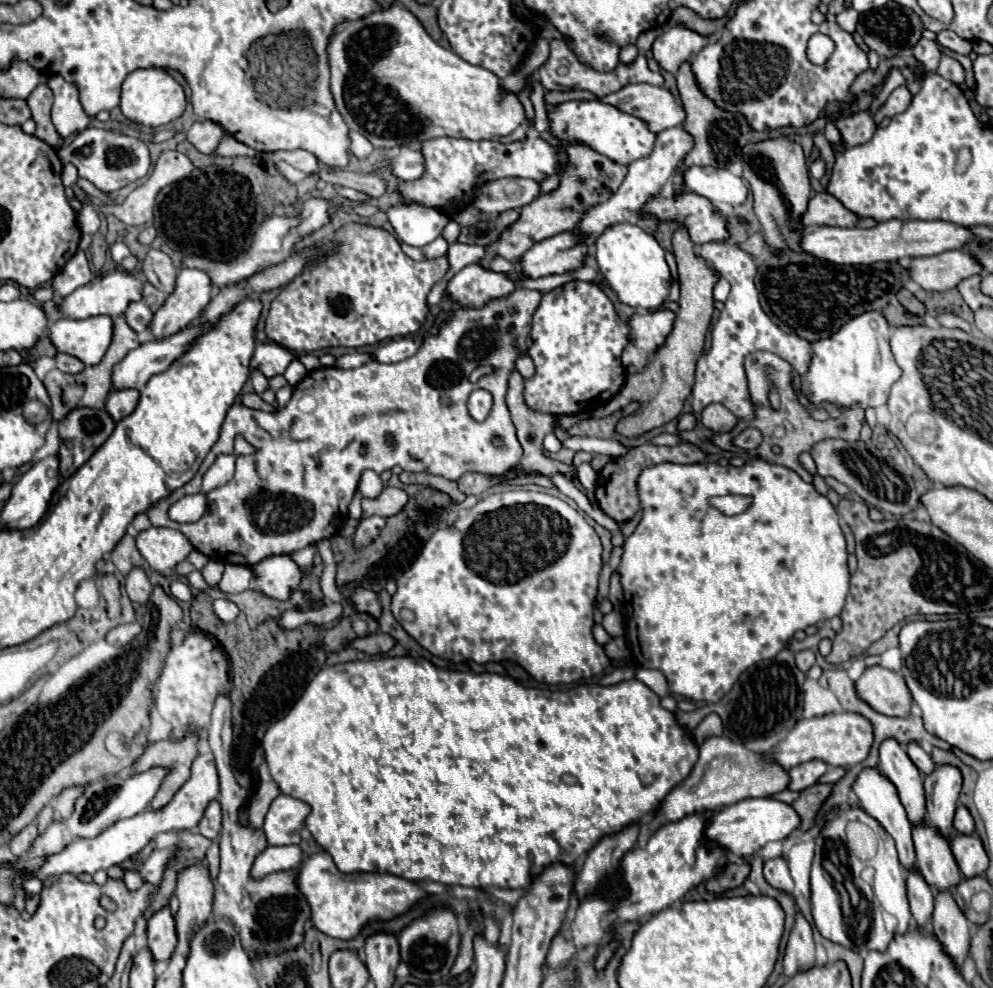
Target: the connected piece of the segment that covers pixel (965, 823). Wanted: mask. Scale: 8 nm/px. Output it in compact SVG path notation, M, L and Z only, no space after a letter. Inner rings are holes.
M958 806L958 808L956 808L954 828L956 828L956 832L958 832L958 834L964 834L964 836L974 834L974 820L972 820L970 812L968 812L964 806Z

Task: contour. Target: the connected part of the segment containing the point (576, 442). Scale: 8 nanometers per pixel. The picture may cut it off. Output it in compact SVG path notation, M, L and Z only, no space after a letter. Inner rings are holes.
M554 422L552 432L556 434L556 438L562 442L562 446L572 448L572 450L586 450L586 452L594 452L594 454L608 454L612 458L622 456L628 448L618 442L618 440L610 440L610 438L578 438L578 436L570 436L560 422Z

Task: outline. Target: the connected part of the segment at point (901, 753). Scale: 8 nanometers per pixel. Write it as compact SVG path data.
M896 740L882 742L880 770L894 784L910 824L922 824L926 814L926 800L922 800L922 774Z

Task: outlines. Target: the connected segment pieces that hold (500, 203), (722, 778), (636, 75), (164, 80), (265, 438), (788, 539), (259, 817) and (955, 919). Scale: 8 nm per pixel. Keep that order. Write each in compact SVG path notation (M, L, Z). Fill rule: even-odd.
M502 178L482 184L476 190L474 206L482 214L494 214L494 212L500 214L510 208L522 208L538 196L540 196L540 184L536 180Z
M710 736L700 744L700 758L692 774L666 796L660 806L660 812L654 816L650 826L662 826L662 822L674 822L694 812L720 810L746 798L774 796L778 792L788 790L788 786L788 770L782 768L770 754L752 752L744 744L732 742L726 736Z
M552 40L550 42L550 58L546 60L546 64L542 64L542 68L538 70L538 80L542 82L542 86L546 90L572 90L572 88L582 88L592 92L596 98L604 98L610 92L618 92L620 88L624 88L626 84L632 82L640 82L642 74L648 74L648 68L636 68L632 72L632 62L624 64L620 62L612 72L598 72L594 68L588 68L588 64L582 64L576 56L576 52L564 42L564 40Z
M148 68L148 70L134 70L122 84L122 100L120 108L126 118L140 122L144 126L162 126L182 116L186 108L186 96L182 86L162 68Z
M516 288L510 296L490 300L482 308L458 308L458 304L450 304L450 320L438 328L438 336L430 336L422 348L410 360L402 360L396 364L380 364L368 362L360 368L340 370L340 368L318 368L308 372L304 382L304 394L316 400L316 406L310 412L300 408L302 398L302 382L294 388L290 402L278 410L276 414L266 414L260 410L252 410L234 402L226 414L222 424L222 432L214 448L204 458L196 476L174 490L166 500L160 500L154 508L148 510L148 518L152 526L174 528L182 532L190 544L204 552L210 560L220 560L224 564L244 564L254 566L260 560L276 554L292 554L308 544L316 544L318 540L332 538L344 524L348 516L348 504L358 486L360 474L366 468L374 468L374 472L390 470L392 466L402 466L408 472L430 472L444 476L448 480L458 480L466 472L480 474L504 474L512 466L516 466L522 458L522 446L496 446L494 438L502 436L502 444L514 442L514 426L510 422L510 412L504 404L506 396L506 380L516 370L516 358L528 352L530 324L536 306L540 304L542 292ZM490 364L496 368L494 374L482 376L478 384L468 380L470 370ZM474 388L486 388L494 396L494 408L484 422L476 422L466 410L468 394ZM242 434L258 452L252 456L236 458L236 474L234 478L216 490L206 494L206 512L194 524L174 524L170 520L168 510L182 496L202 492L202 476L214 464L218 454L234 452L234 438ZM360 444L366 444L366 454L360 454Z
M760 458L744 464L742 468L734 466L720 466L720 464L658 464L652 468L646 468L638 478L638 494L642 504L642 520L634 534L630 534L624 542L624 554L622 562L618 566L622 588L624 588L624 610L626 610L626 622L628 622L628 644L632 650L634 660L644 668L660 670L666 680L672 694L686 696L694 702L706 700L706 702L718 702L730 688L734 686L734 680L750 668L750 664L756 664L758 660L770 660L774 658L794 636L796 630L804 630L816 622L832 620L840 614L846 594L848 594L848 552L846 552L846 540L840 530L840 518L836 514L836 508L828 502L826 496L820 496L812 484L804 482L794 470L778 464L764 462ZM718 494L748 494L752 496L750 506L736 514L726 516L718 508L710 504L712 496Z
M266 780L258 786L256 794L250 800L250 826L260 828L264 822L264 816L272 804L272 800L280 794L278 784L274 784L274 780Z
M950 892L936 894L932 924L934 936L938 936L938 942L946 948L946 954L954 960L954 966L962 970L962 964L970 952L970 924Z

